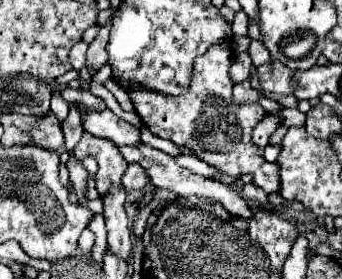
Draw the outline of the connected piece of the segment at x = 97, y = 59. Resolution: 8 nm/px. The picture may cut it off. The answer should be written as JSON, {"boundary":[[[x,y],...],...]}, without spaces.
{"boundary":[[[110,21],[106,27],[100,29],[96,39],[90,43],[88,53],[86,53],[86,69],[102,69],[106,65],[106,61],[108,61],[108,53],[106,53],[108,33],[110,33]]]}

